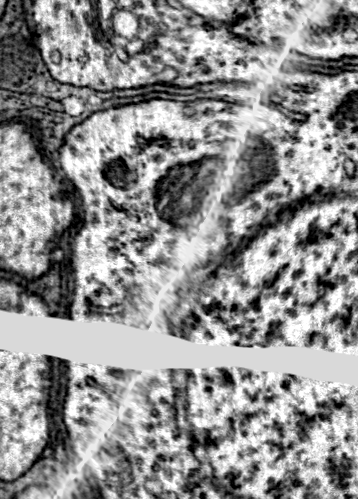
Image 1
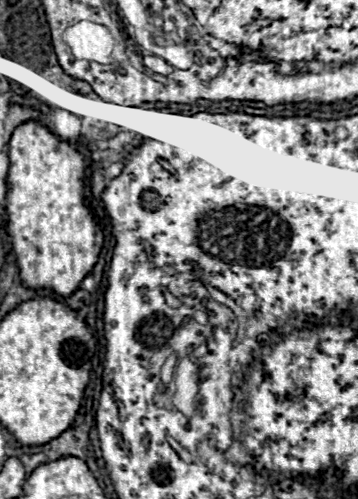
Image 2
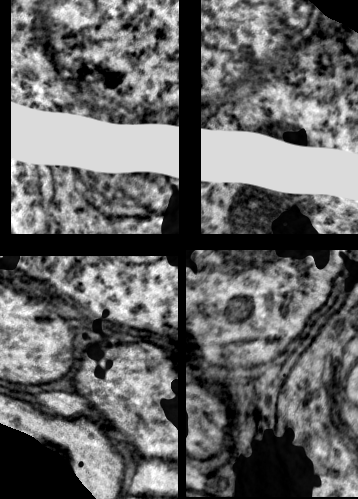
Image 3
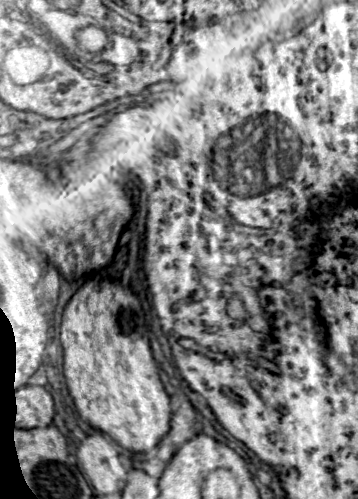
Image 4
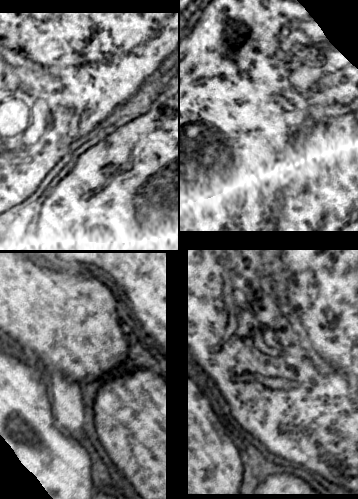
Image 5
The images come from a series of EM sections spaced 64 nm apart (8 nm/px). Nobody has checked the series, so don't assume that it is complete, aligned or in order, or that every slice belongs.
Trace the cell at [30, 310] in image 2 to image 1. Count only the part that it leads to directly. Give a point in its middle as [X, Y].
[5, 376]

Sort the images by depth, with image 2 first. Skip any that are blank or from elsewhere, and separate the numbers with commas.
2, 4, 3, 5, 1

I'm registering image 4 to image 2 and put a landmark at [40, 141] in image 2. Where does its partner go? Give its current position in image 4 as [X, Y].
[1, 167]

